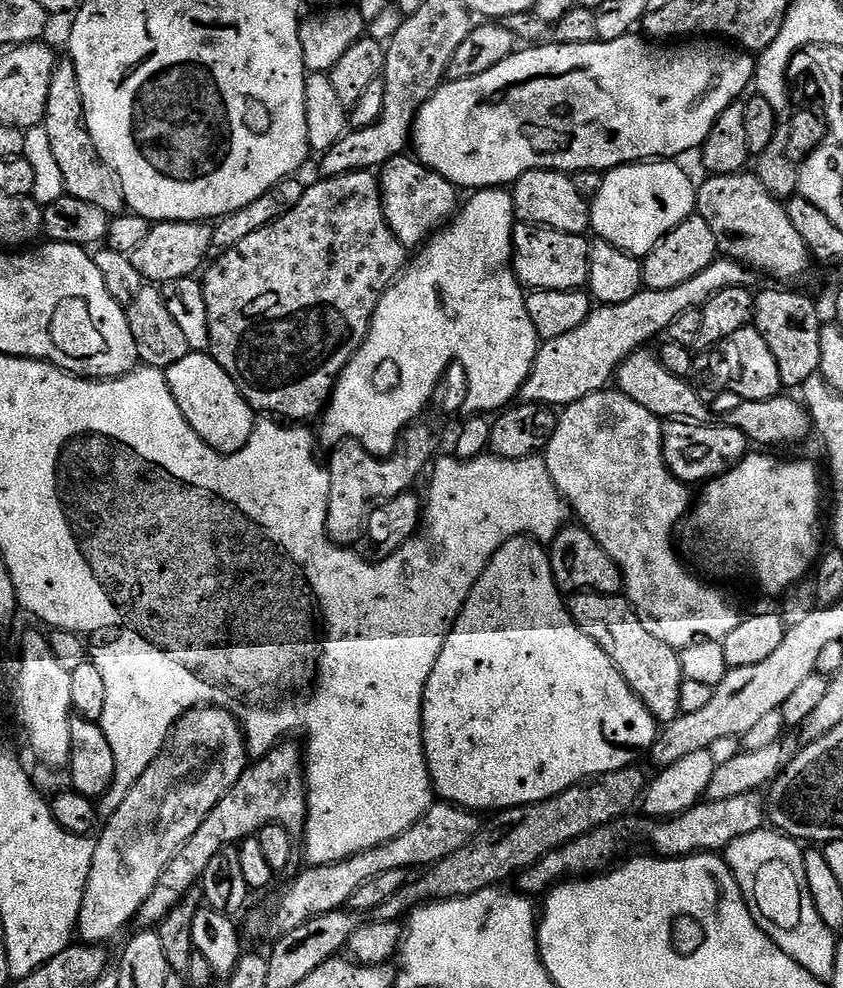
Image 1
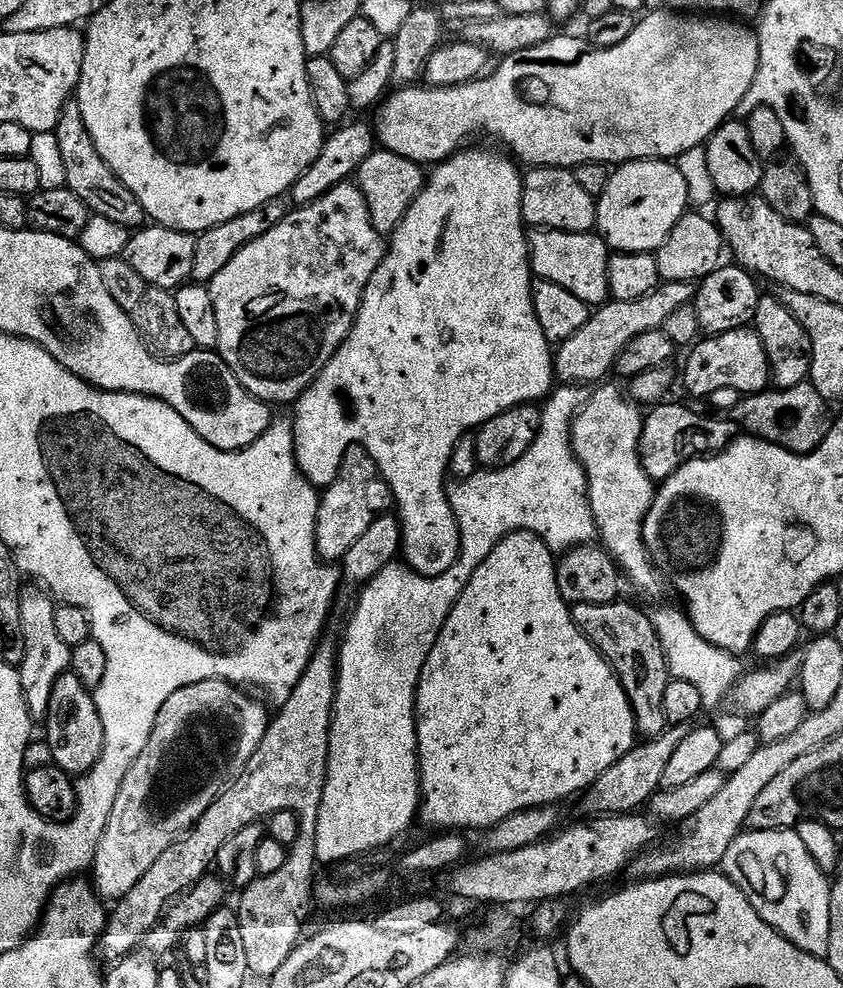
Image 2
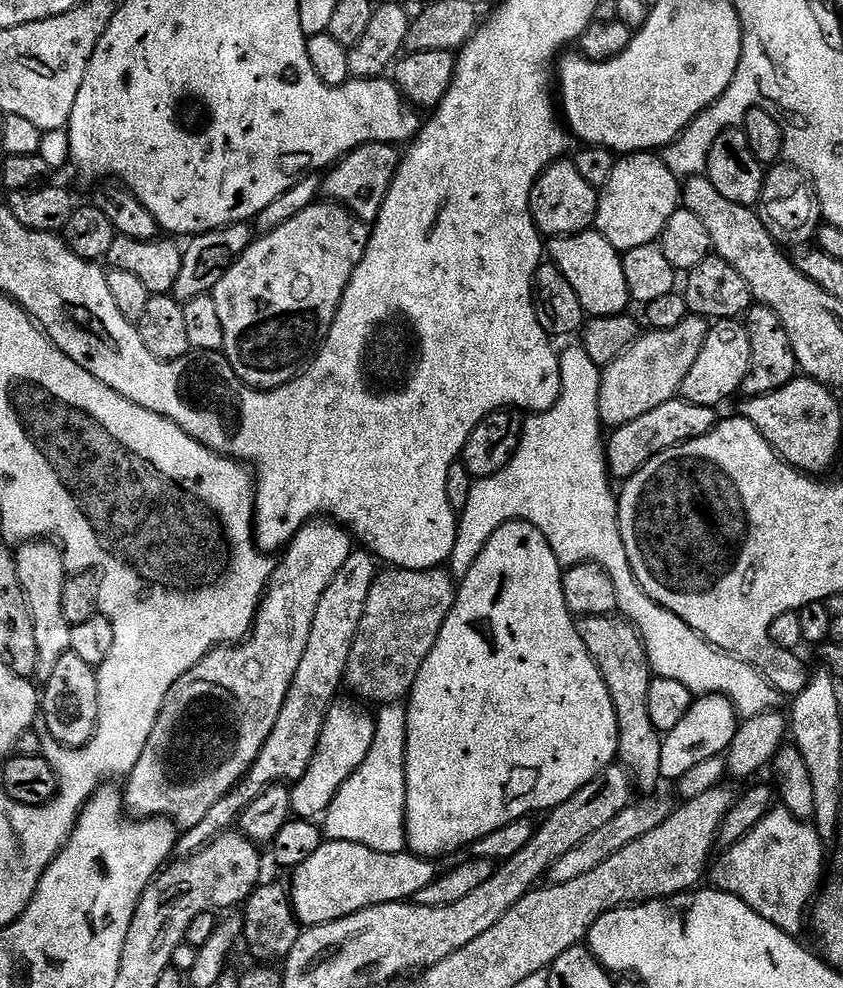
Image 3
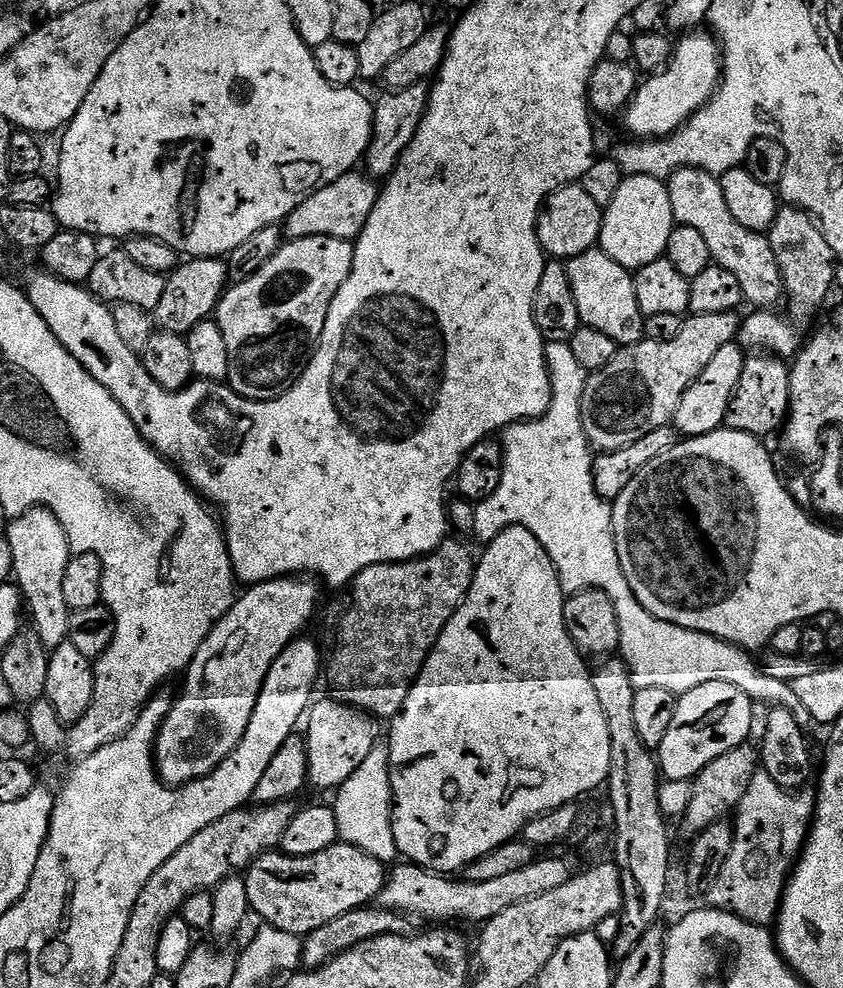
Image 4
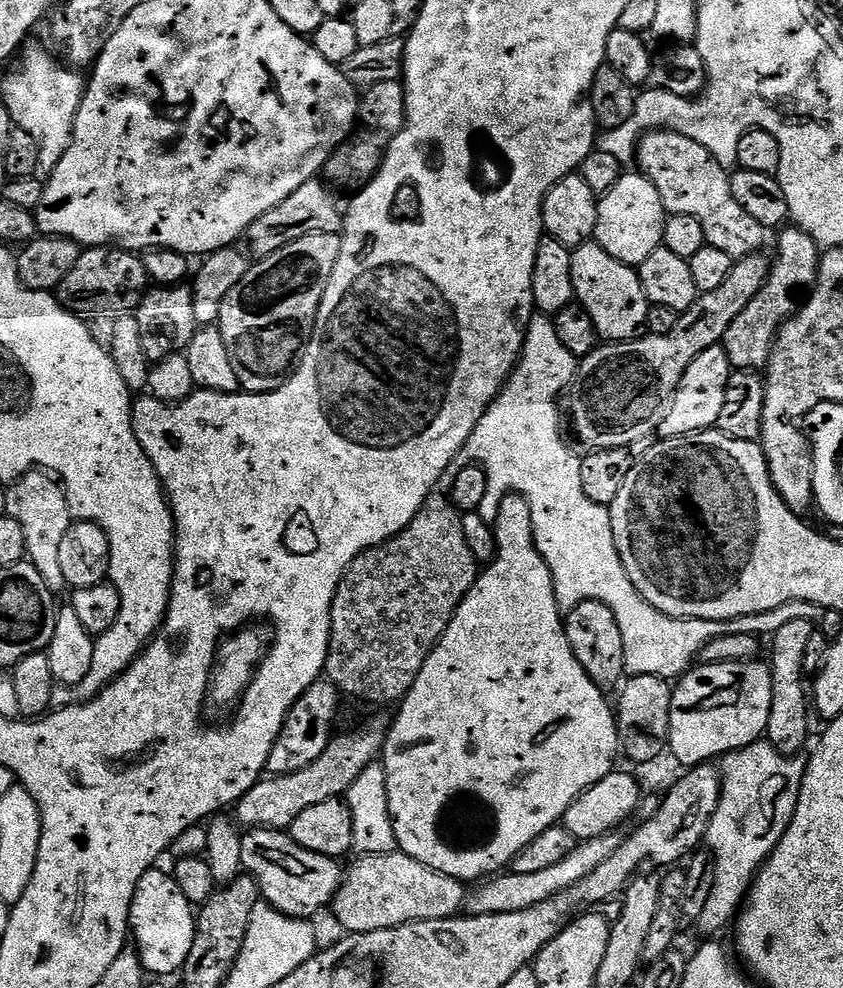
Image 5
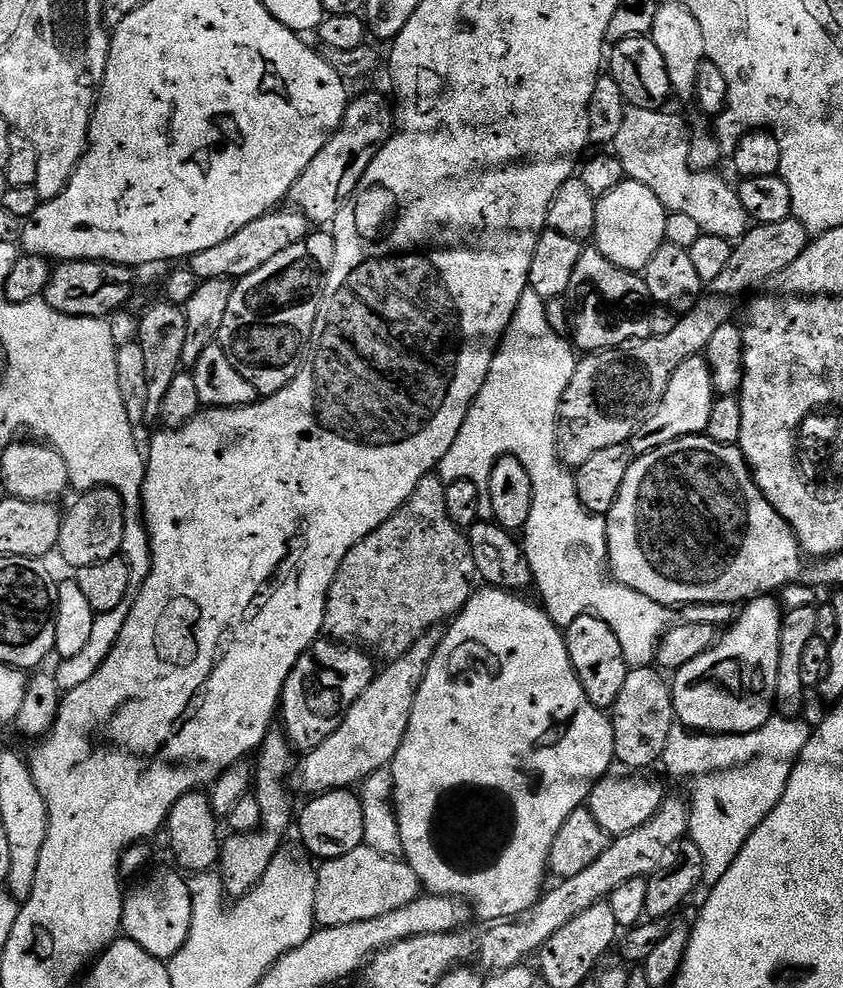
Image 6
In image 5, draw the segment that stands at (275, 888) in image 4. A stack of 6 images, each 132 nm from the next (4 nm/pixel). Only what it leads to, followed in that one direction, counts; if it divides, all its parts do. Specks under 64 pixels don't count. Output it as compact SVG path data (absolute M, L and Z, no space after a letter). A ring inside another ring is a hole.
M254 828L245 831L241 838L241 862L243 871L254 877L256 885L260 887L260 895L272 908L277 908L282 914L297 918L316 918L320 911L327 909L336 897L342 879L342 867L339 859L314 854L298 842L294 842L287 831L275 828Z

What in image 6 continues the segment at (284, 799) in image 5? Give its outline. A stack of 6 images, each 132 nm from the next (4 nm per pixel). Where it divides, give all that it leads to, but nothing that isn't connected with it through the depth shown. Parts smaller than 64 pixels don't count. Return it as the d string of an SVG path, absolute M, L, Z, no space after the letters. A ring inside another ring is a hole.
M439 627L431 628L410 650L406 650L404 656L391 661L384 669L379 669L378 674L373 675L370 686L362 690L360 697L350 706L350 710L345 712L343 720L340 721L338 730L322 742L322 746L313 748L311 752L303 753L304 760L295 765L294 781L307 794L319 794L322 792L333 792L339 788L351 789L353 786L363 784L364 779L378 770L388 768L392 760L398 754L398 746L402 746L402 738L406 738L408 727L410 726L410 714L414 710L414 698L418 698L418 690L426 678L426 670L434 658L442 639L442 632Z

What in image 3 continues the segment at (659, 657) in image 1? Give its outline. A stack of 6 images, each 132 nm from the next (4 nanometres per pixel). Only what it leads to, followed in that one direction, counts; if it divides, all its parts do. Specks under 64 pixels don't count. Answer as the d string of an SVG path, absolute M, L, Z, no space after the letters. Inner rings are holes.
M587 616L576 620L576 633L586 646L590 658L598 666L602 678L606 682L606 690L610 690L610 698L614 704L614 714L618 728L619 767L624 768L632 778L633 785L640 788L641 793L648 794L662 777L662 736L650 722L650 712L646 710L646 694L650 690L650 682L654 679L652 668L648 664L648 651L636 633L636 627L623 618L611 616Z

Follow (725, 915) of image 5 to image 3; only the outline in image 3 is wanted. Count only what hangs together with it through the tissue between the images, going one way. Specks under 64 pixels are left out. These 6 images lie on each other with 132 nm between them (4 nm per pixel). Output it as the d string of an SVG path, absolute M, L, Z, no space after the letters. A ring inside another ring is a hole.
M782 806L773 807L746 838L723 853L716 868L715 887L746 902L766 922L799 937L822 888L824 848L825 841L811 823L796 820Z

